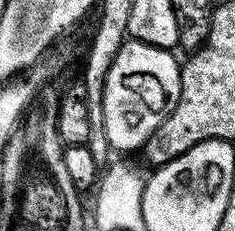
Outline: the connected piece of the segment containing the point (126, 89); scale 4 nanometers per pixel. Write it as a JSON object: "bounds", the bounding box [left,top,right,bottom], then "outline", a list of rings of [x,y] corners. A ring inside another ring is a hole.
{"bounds":[102,40,181,151],"outline":[[[135,40],[125,41],[118,51],[106,76],[102,100],[106,140],[113,151],[139,151],[178,104],[181,63],[174,55],[172,50],[160,50]]]}

